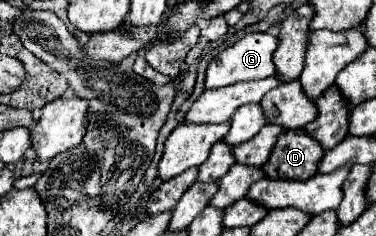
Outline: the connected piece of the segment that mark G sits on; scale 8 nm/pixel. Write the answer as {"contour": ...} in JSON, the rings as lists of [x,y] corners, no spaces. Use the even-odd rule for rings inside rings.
{"contour":[[[255,32],[247,34],[241,38],[237,44],[231,48],[219,52],[207,66],[207,78],[205,78],[205,88],[215,90],[215,88],[225,88],[237,82],[245,80],[263,80],[273,76],[273,48],[277,48],[277,38],[273,38],[267,32]]]}

